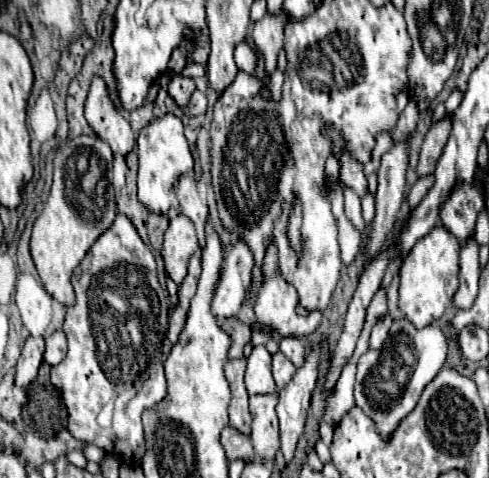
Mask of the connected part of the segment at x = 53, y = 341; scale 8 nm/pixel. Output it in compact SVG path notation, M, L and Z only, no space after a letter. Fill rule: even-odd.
M55 331L53 335L49 335L45 339L47 347L45 347L45 363L49 365L57 365L63 361L65 353L67 353L67 339L65 339L65 333L63 331Z

